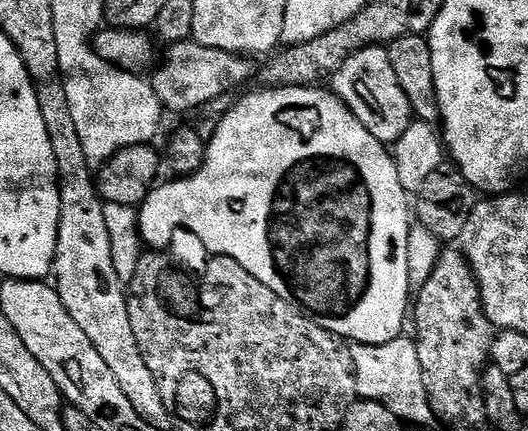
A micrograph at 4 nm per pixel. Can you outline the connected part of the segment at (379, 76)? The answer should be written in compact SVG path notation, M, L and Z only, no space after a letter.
M385 47L360 49L348 57L334 71L332 91L350 107L352 114L356 114L360 122L364 122L364 126L381 144L387 146L395 144L400 134L404 134L404 130L408 130L408 126L412 123L408 94L404 94L400 81L396 79L396 70L392 70L392 62Z

